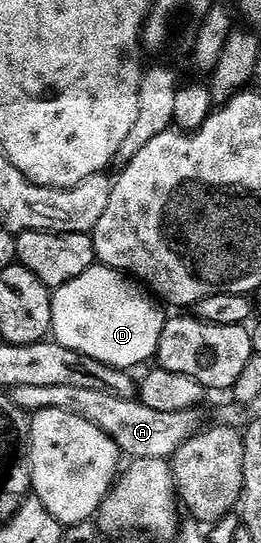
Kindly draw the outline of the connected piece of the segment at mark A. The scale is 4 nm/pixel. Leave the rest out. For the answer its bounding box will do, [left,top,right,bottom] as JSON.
[56,383,206,458]

